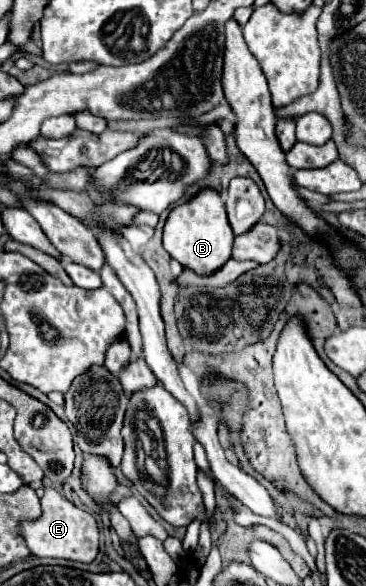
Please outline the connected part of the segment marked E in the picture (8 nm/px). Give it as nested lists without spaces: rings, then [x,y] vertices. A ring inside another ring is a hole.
[[[54,488],[44,490],[40,506],[42,506],[42,514],[36,520],[18,522],[18,534],[24,538],[30,554],[66,558],[76,562],[92,562],[98,554],[98,524],[94,516],[68,502]]]

